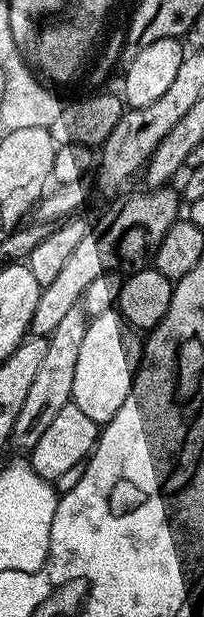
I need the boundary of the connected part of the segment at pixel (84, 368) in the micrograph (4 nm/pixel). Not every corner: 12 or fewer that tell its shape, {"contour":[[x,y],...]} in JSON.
{"contour":[[119,311],[89,319],[71,403],[97,426],[132,394],[142,340]]}

